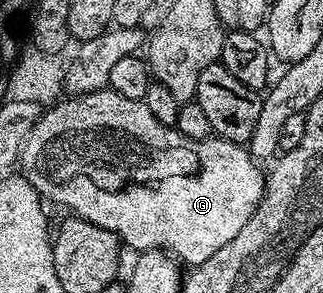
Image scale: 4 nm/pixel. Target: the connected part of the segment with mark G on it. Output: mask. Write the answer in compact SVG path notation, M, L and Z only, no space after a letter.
M108 87L95 90L93 93L69 95L64 99L50 104L42 112L41 117L34 125L34 129L25 139L25 145L21 149L19 160L20 172L46 202L54 201L55 204L69 209L65 211L68 211L72 216L82 217L107 231L111 231L121 238L128 248L130 245L133 251L164 249L178 262L184 263L186 261L189 267L199 266L207 259L211 259L211 255L215 255L215 251L219 251L219 247L231 243L231 239L235 239L235 235L239 235L240 229L247 224L247 219L251 219L251 215L255 215L255 207L259 207L261 196L265 193L266 174L244 144L228 141L216 135L198 141L189 139L174 126L159 123L159 119L155 119L155 115L151 115L151 107L147 107L144 100L127 99L124 95L119 95Z

